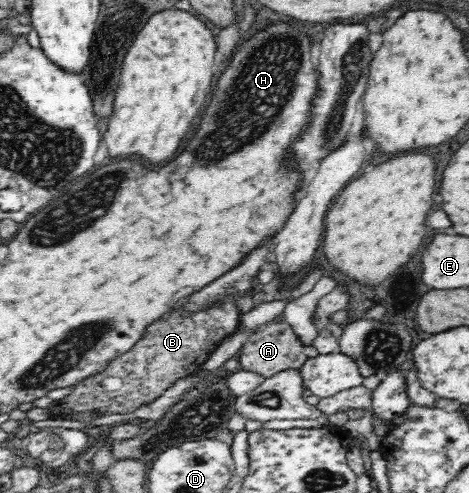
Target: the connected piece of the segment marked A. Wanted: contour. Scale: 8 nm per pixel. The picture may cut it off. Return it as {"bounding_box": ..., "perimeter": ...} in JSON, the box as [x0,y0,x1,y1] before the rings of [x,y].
{"bounding_box":[237,315,308,378],"perimeter":[[[275,315],[271,321],[254,328],[242,344],[237,354],[237,359],[241,364],[239,370],[256,372],[267,378],[277,374],[280,370],[301,368],[302,364],[308,359],[303,353],[303,347],[304,344],[300,341],[293,327],[281,315]]]}

